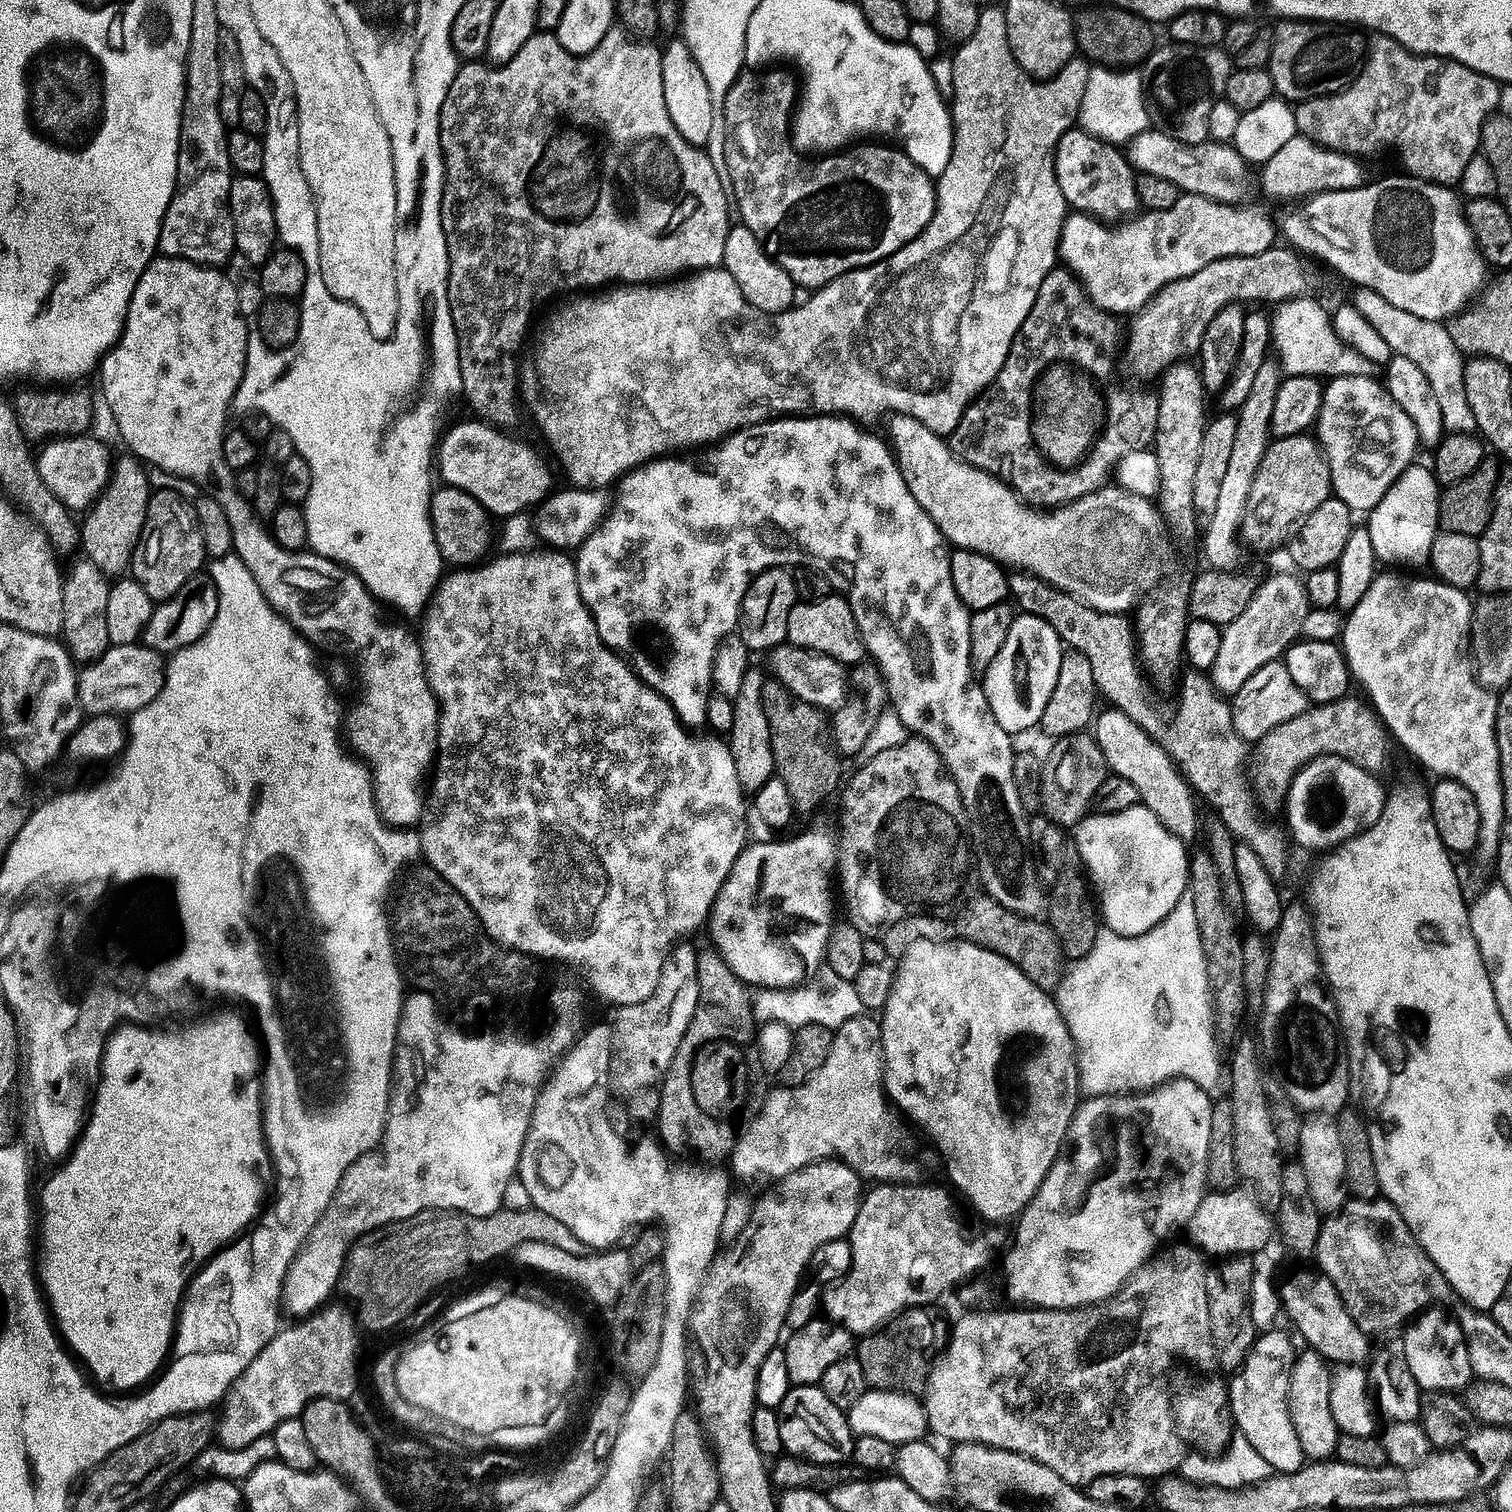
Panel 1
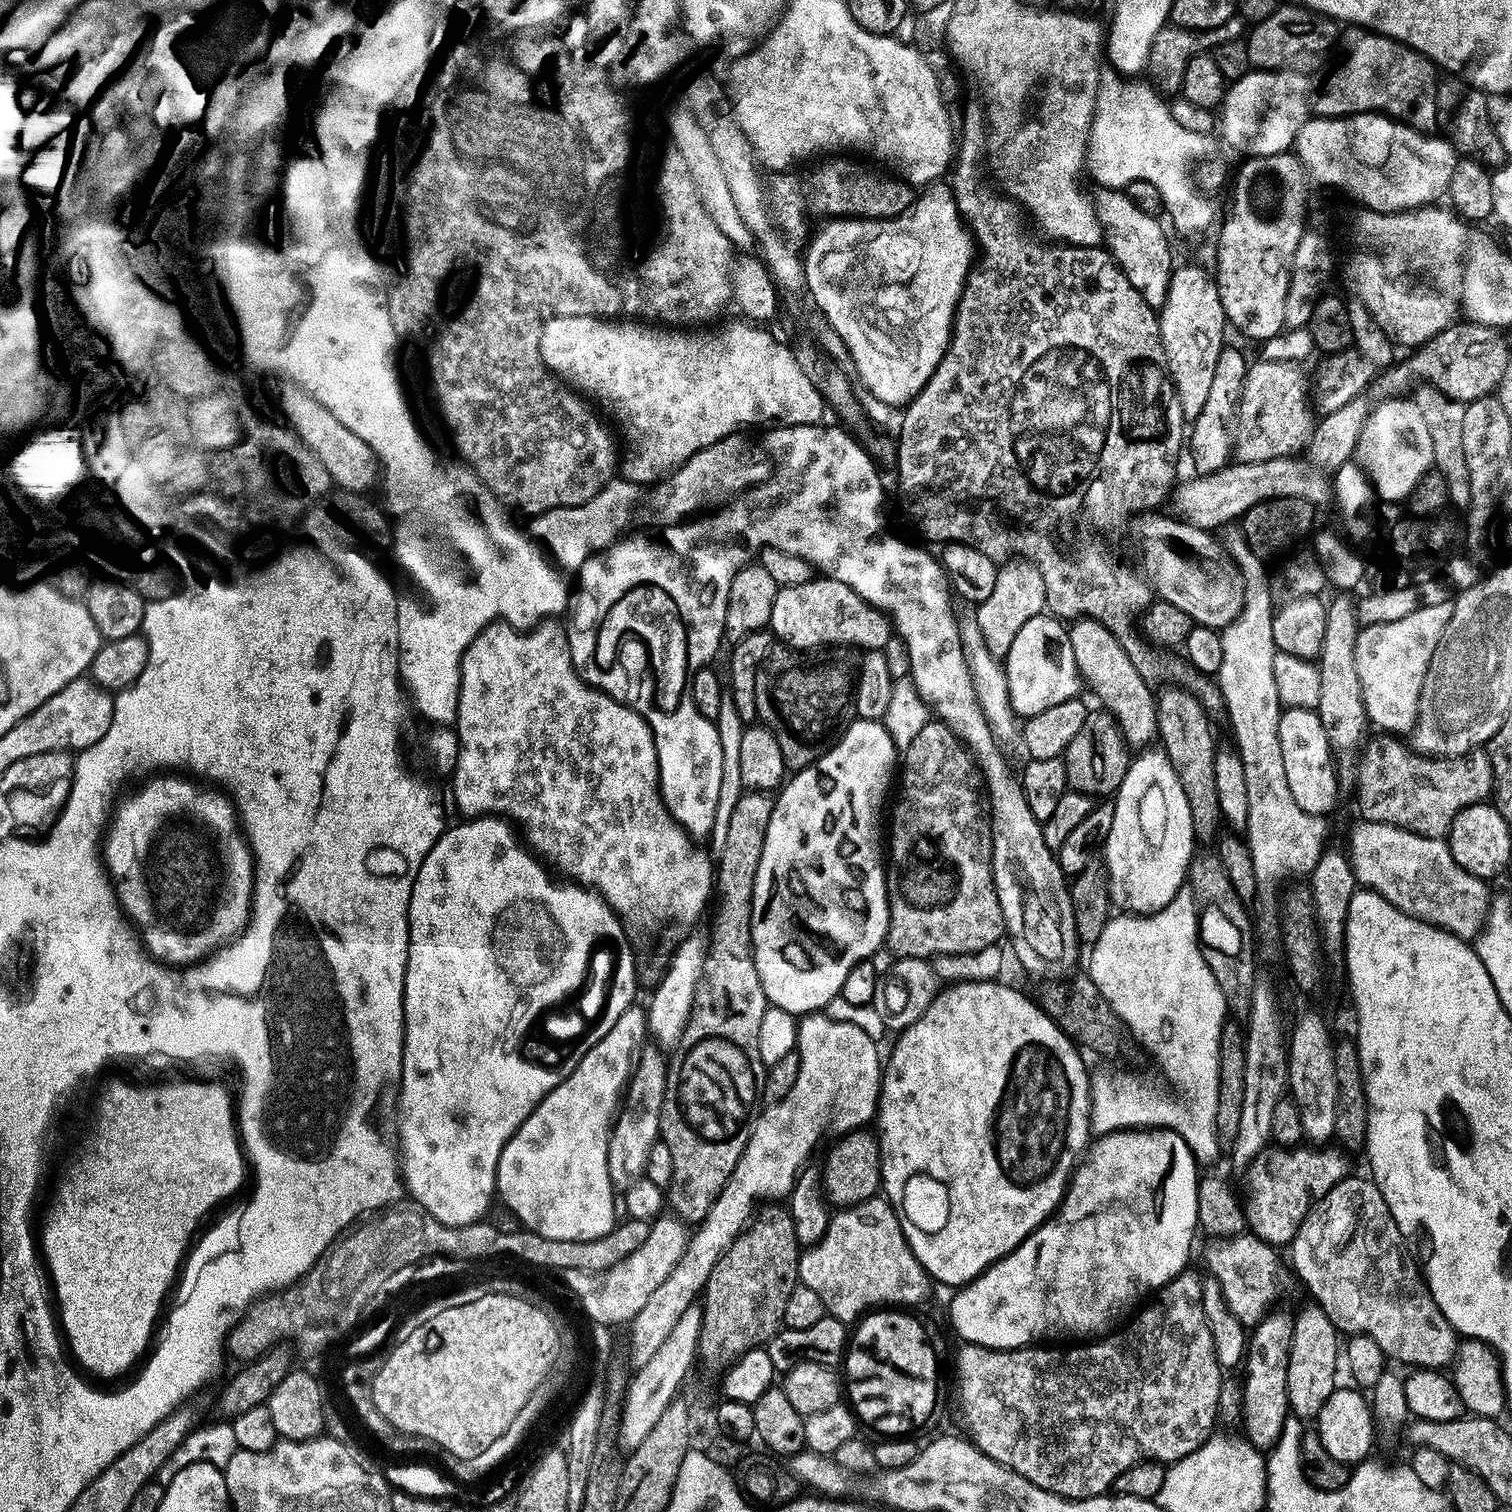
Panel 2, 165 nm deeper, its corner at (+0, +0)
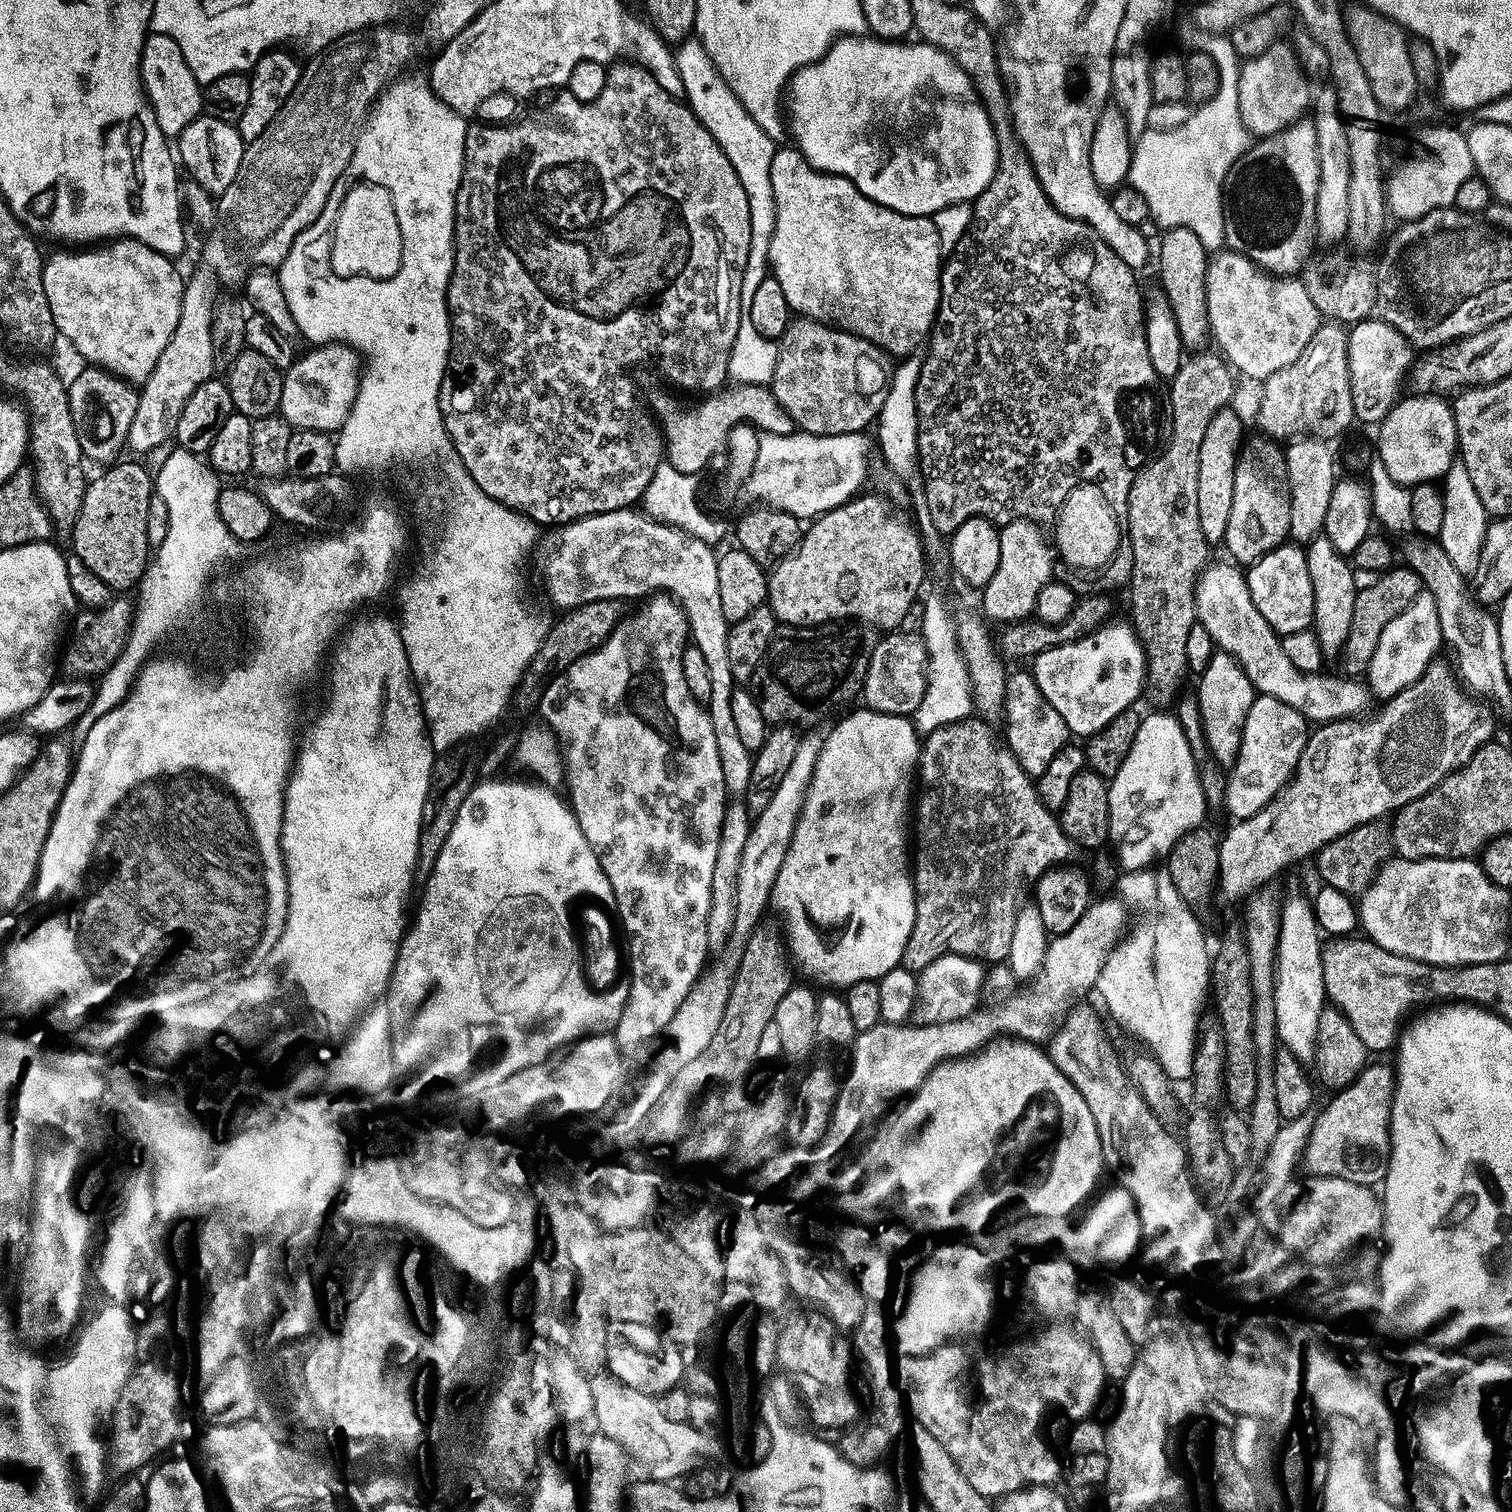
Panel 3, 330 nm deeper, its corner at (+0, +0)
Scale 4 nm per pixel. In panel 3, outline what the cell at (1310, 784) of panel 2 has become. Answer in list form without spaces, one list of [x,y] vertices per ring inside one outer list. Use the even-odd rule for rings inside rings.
[[[1257,695],[1246,720],[1240,753],[1228,776],[1227,815],[1232,815],[1236,822],[1254,818],[1275,800],[1296,775],[1309,739],[1309,721],[1298,710],[1278,702],[1278,698]]]

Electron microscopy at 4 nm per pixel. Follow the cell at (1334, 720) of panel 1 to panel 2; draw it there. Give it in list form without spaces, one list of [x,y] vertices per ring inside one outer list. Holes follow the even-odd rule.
[[[1380,738],[1384,740],[1376,740],[1372,745],[1363,749],[1362,755],[1358,760],[1358,767],[1354,773],[1354,789],[1356,788],[1356,800],[1360,803],[1360,812],[1365,821],[1370,824],[1385,824],[1386,826],[1392,826],[1394,828],[1401,828],[1402,830],[1409,832],[1410,834],[1418,834],[1422,838],[1430,838],[1431,840],[1444,840],[1448,835],[1448,831],[1454,824],[1454,818],[1458,818],[1458,814],[1462,814],[1462,810],[1466,810],[1470,806],[1475,804],[1483,804],[1493,795],[1494,776],[1493,770],[1491,770],[1491,762],[1488,757],[1487,751],[1477,750],[1471,752],[1468,756],[1458,756],[1455,758],[1433,758],[1431,756],[1421,756],[1419,754],[1413,754],[1407,752],[1400,744],[1395,744],[1395,739],[1392,738]]]

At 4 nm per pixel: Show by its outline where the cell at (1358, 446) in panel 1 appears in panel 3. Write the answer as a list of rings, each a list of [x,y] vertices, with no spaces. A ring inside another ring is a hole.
[[[1413,395],[1411,399],[1401,399],[1378,428],[1378,456],[1385,463],[1386,471],[1394,482],[1409,490],[1420,484],[1443,481],[1458,460],[1453,405],[1439,395]]]

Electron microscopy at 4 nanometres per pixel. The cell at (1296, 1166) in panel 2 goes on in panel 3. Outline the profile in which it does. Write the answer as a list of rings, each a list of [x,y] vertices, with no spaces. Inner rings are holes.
[[[1369,1063],[1363,1074],[1349,1088],[1337,1091],[1324,1113],[1316,1116],[1316,1125],[1302,1157],[1303,1171],[1308,1171],[1312,1178],[1341,1180],[1370,1189],[1383,1185],[1384,1179],[1388,1177],[1392,1157],[1392,1103],[1395,1093],[1396,1073],[1393,1065]]]

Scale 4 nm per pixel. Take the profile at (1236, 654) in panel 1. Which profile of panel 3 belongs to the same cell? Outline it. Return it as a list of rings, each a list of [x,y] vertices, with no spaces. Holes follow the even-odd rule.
[[[1297,437],[1289,443],[1287,458],[1288,485],[1291,488],[1291,534],[1293,543],[1307,545],[1323,533],[1333,490],[1338,481],[1336,462],[1327,441],[1315,437]]]

